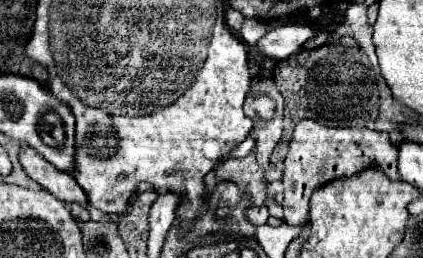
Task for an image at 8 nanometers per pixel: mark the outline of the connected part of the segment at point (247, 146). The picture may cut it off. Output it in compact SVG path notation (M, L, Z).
M248 136L248 138L246 138L246 140L244 140L243 142L241 142L238 146L236 146L236 148L234 148L232 150L232 152L229 154L229 158L233 158L233 157L241 157L243 158L244 156L246 156L246 154L250 154L250 152L252 152L252 150L255 149L255 141Z

